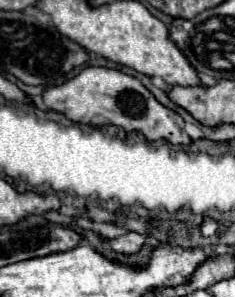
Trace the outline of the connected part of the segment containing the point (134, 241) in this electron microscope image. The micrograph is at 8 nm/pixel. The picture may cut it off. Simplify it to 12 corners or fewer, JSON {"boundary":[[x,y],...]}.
{"boundary":[[126,232],[108,240],[118,254],[138,254],[146,234]]}

